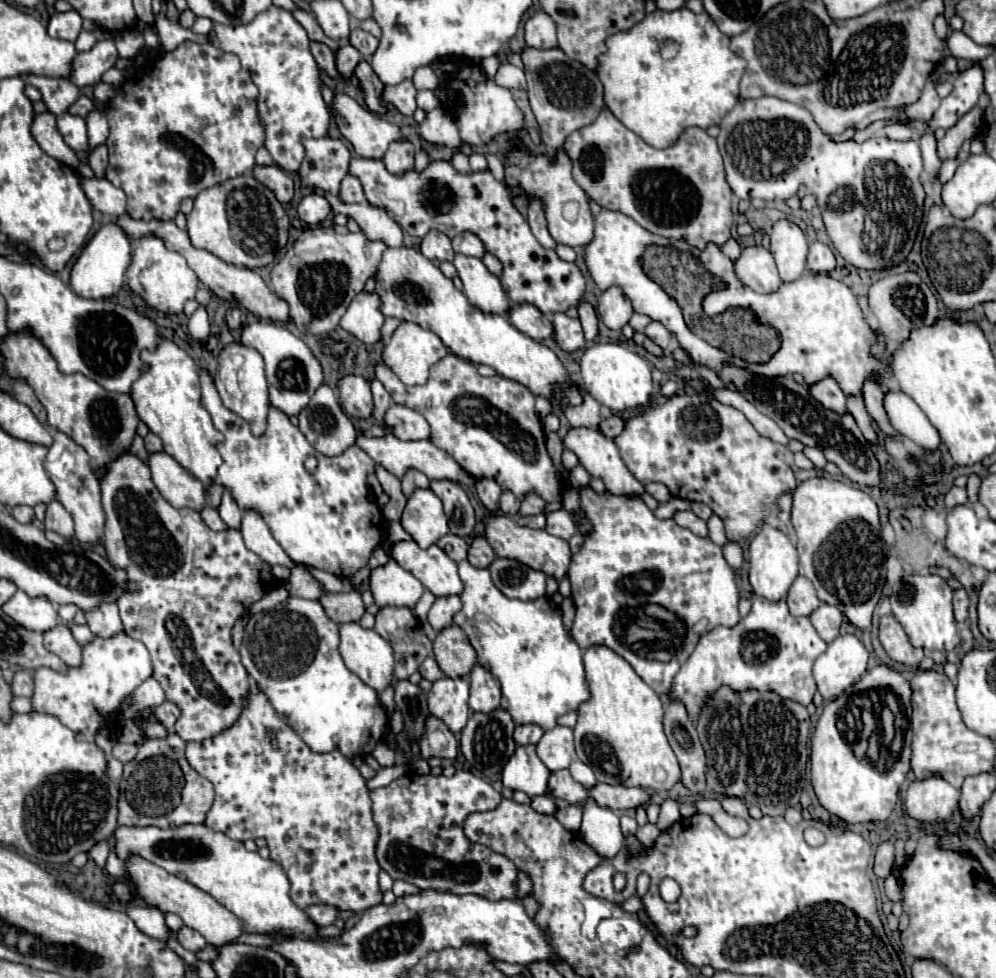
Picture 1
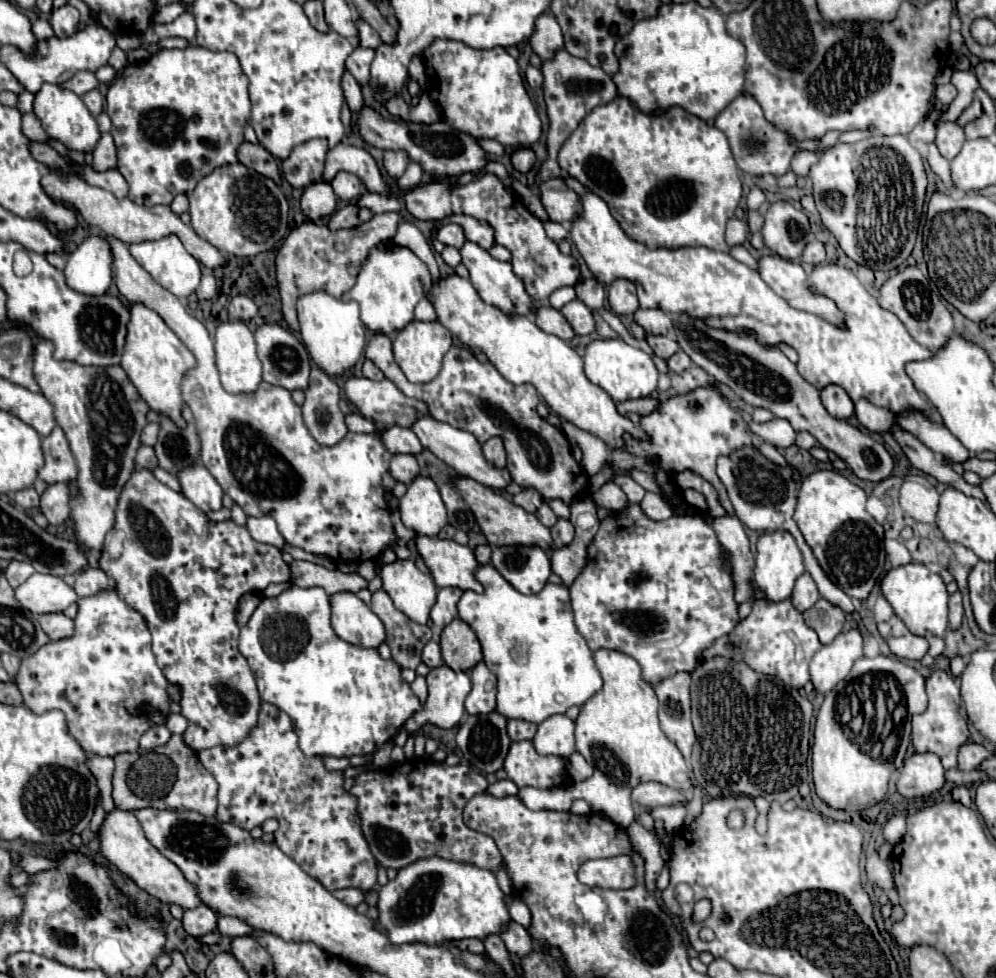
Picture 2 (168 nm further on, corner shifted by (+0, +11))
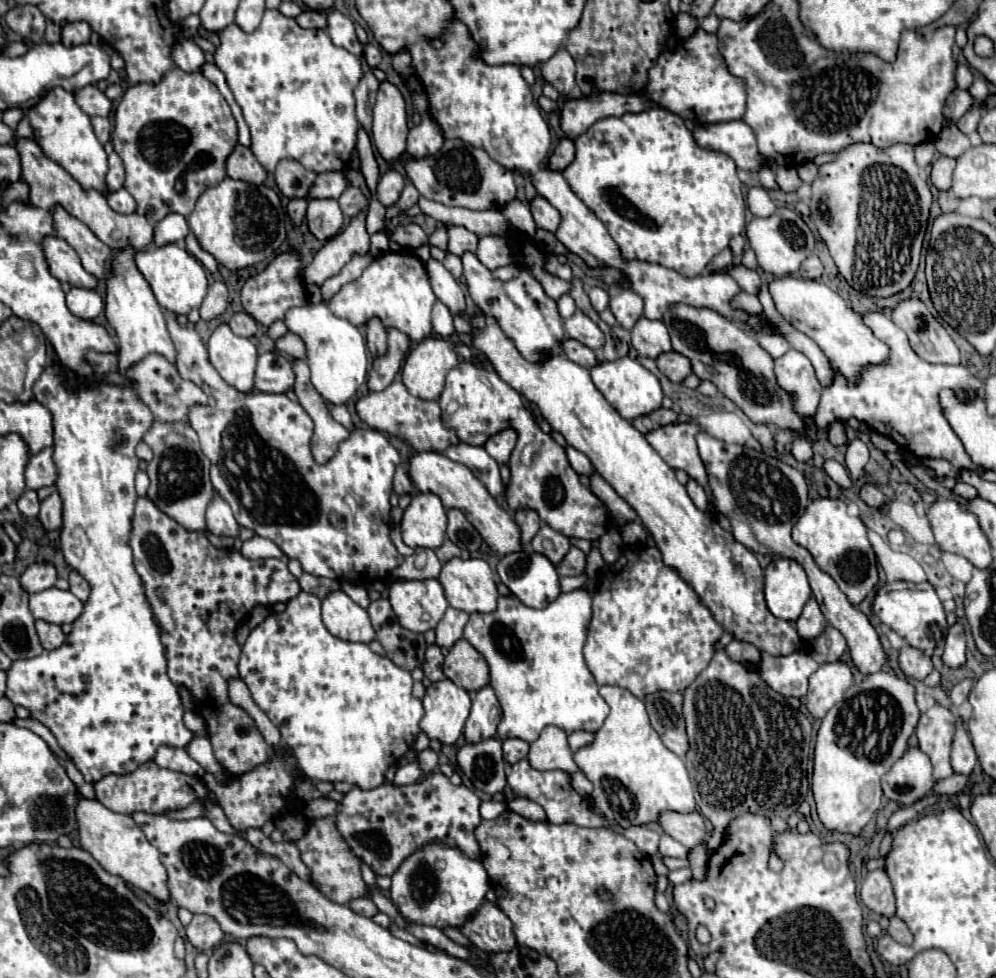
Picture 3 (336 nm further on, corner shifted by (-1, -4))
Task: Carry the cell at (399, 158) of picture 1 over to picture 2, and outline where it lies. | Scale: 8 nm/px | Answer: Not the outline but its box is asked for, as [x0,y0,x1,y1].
[384,150,410,178]

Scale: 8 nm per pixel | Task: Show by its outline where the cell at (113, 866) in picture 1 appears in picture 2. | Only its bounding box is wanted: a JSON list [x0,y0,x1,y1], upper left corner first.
[86,756,114,812]

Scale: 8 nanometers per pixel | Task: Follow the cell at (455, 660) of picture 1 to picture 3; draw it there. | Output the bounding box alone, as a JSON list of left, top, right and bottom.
[443,639,489,691]

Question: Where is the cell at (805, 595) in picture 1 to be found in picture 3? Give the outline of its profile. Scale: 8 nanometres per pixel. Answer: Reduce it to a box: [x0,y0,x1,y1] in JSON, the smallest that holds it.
[795,597,825,639]

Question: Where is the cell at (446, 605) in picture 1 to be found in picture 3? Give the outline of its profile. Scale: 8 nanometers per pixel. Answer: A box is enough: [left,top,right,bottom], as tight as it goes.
[435,607,469,649]

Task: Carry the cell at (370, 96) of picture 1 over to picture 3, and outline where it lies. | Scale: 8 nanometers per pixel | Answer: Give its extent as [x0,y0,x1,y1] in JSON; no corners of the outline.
[407,113,443,157]

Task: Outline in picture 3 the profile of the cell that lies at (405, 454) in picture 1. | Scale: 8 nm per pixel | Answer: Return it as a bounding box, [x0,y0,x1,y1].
[327,403,355,431]

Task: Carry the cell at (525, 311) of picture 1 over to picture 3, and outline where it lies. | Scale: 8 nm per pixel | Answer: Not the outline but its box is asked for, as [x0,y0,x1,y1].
[561,337,597,367]

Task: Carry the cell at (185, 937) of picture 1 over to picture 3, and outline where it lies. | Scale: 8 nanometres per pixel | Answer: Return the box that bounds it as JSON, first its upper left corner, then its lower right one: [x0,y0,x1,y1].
[187,915,223,951]

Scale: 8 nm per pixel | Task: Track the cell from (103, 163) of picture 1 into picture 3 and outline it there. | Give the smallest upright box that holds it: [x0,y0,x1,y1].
[105,153,125,191]

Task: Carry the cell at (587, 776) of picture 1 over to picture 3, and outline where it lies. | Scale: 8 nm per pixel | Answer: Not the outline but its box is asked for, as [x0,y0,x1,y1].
[571,771,591,797]

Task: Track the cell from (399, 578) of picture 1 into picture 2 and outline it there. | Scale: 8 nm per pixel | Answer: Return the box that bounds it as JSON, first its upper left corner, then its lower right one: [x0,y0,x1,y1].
[380,560,438,624]

